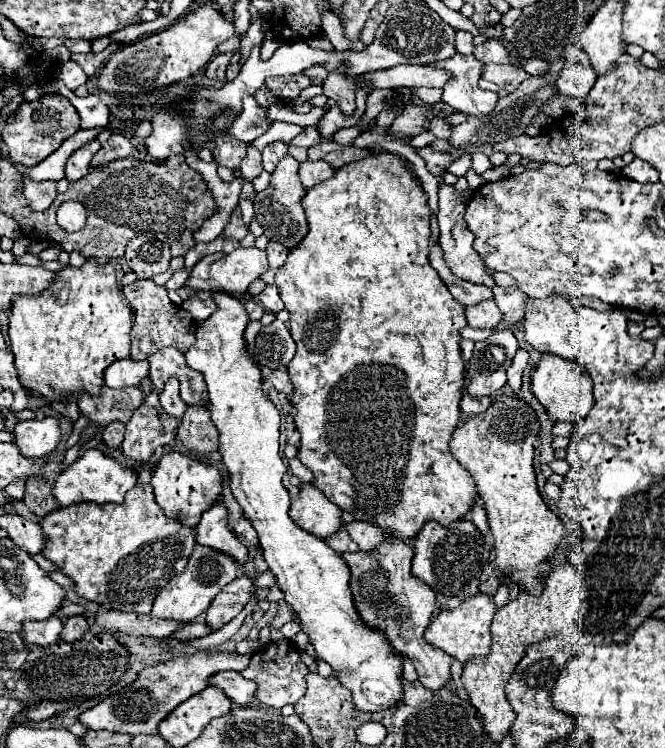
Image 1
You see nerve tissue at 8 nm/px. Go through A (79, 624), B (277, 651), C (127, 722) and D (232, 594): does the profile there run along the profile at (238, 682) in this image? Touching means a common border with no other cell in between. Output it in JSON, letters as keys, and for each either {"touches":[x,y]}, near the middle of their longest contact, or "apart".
{"A":"apart","B":{"touches":[249,679]},"C":{"touches":[220,671]},"D":"apart"}

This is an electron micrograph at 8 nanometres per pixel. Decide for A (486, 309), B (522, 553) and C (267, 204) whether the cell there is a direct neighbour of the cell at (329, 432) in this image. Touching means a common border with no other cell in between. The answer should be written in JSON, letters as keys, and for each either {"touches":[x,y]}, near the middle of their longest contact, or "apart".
{"A":{"touches":[465,316]},"B":{"touches":[461,463]},"C":{"touches":[306,220]}}

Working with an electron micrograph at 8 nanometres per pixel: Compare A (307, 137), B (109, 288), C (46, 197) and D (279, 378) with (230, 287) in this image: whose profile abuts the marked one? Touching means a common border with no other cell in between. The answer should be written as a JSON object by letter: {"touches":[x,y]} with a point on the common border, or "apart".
{"A":"apart","B":"apart","C":"apart","D":"apart"}

